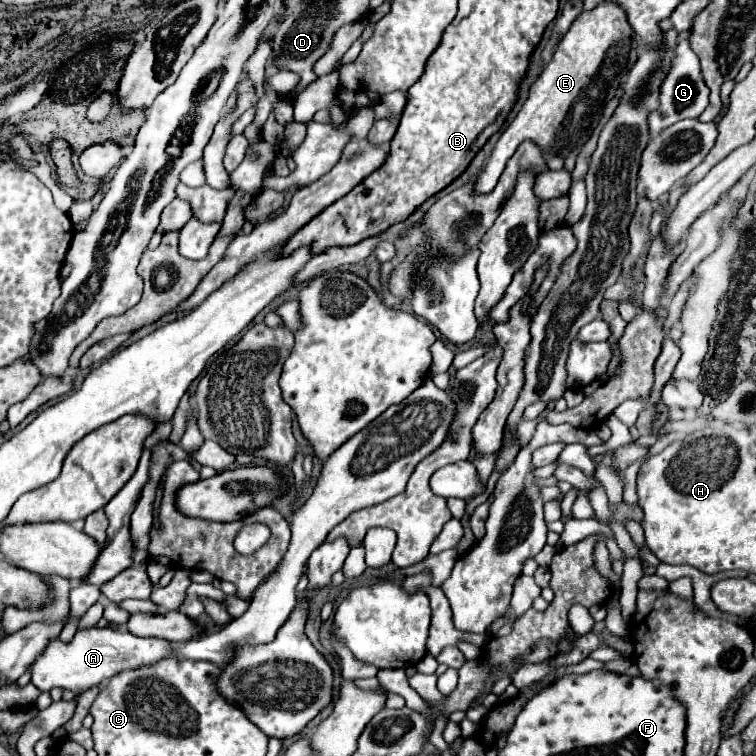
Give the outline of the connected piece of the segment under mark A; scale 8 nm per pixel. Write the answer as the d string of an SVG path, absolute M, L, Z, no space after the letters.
M96 626L90 630L76 632L72 642L66 644L58 638L52 640L44 650L44 654L30 666L30 672L32 672L32 684L42 692L48 692L58 686L82 694L84 690L90 690L124 670L150 666L156 664L158 660L172 656L174 656L174 646L162 638L138 638L122 628L118 630L112 626L104 626L104 628Z

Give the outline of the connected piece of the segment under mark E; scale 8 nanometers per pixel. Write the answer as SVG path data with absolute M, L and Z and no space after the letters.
M602 2L598 8L582 12L560 40L552 62L546 64L540 78L530 88L522 110L498 138L482 172L472 184L472 194L490 194L494 190L506 162L524 140L538 144L546 160L552 156L568 158L574 148L584 146L584 142L592 136L588 132L600 124L604 108L616 96L622 78L638 60L636 50L636 34L626 20L626 12L618 4Z

